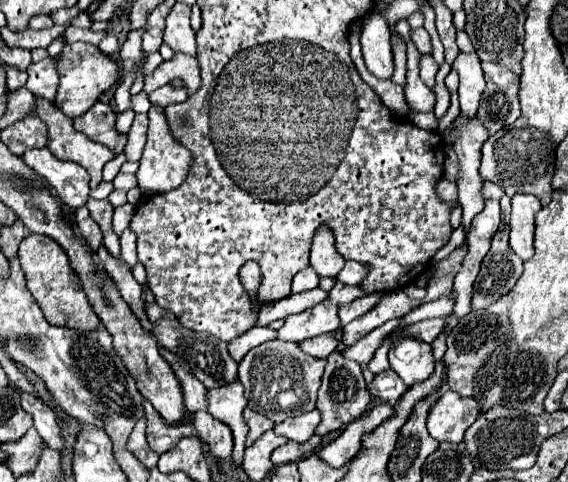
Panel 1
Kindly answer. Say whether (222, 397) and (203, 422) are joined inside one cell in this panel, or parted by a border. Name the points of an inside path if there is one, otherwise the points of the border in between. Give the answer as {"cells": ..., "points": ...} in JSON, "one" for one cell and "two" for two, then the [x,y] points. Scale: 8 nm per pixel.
{"cells":"two","points":[[207,410],[214,418],[216,418],[216,420],[221,420],[222,422],[224,422],[224,424],[227,424],[232,429],[234,447],[231,456]]}

